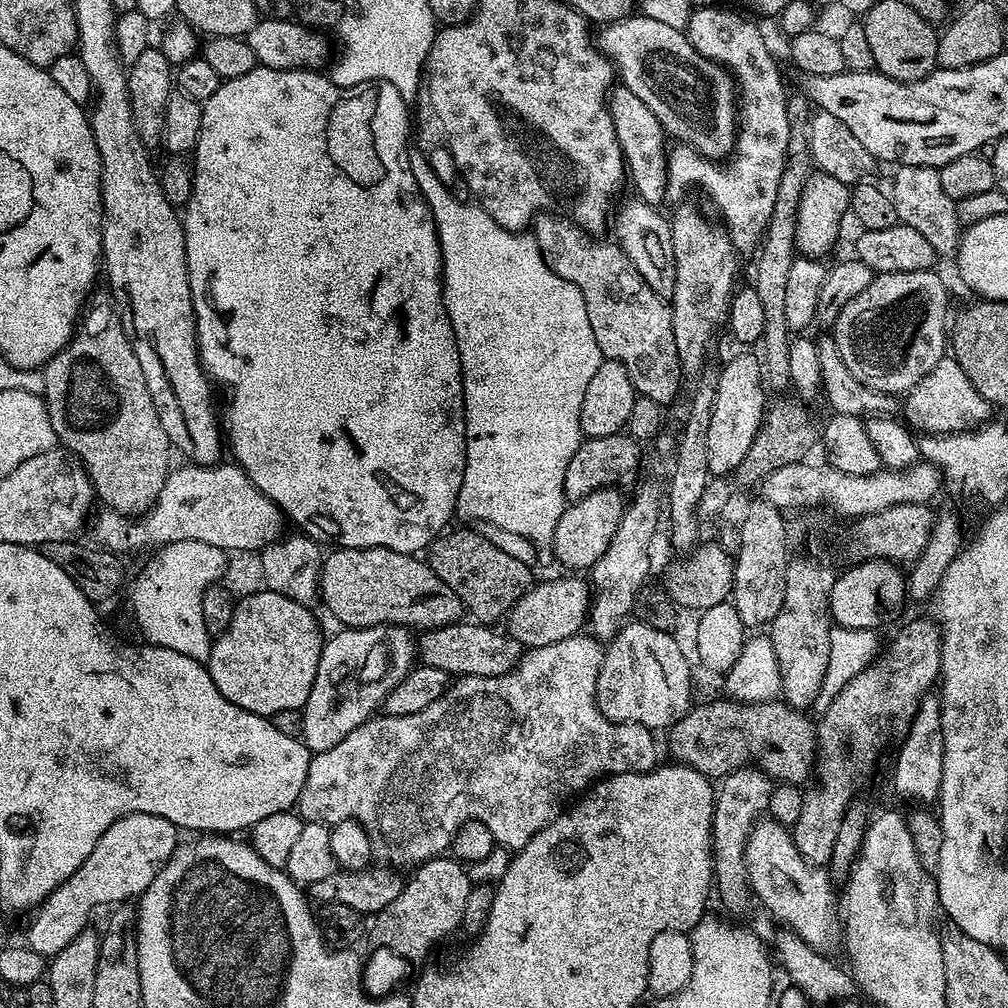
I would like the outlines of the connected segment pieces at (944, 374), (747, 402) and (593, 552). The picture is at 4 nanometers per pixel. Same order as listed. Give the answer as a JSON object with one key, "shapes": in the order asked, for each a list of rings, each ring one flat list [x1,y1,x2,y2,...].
{"shapes":[[[945,358,922,378,903,397,902,412,903,419,909,425,917,424,924,434,947,434,949,432,972,432,976,428,983,428,985,424,993,419,993,405,988,403,978,390,974,390,974,382,966,378,966,374,954,358]],[[736,356,718,373,717,396,707,435,707,461,713,477,731,477,764,424,766,376,761,361,752,356]],[[615,487,600,488,597,492,586,494,578,501,569,503,564,509,562,518,558,518,558,526,554,530,554,538,550,545,550,552,556,555,560,564,568,568,584,568,591,570,606,554,614,534,618,530,618,522,622,522,622,514,626,507,626,500,619,496]]]}

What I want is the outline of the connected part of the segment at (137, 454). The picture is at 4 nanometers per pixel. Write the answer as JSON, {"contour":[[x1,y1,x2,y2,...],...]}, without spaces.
{"contour":[[105,295,106,297,98,296,87,305,86,311,81,315,76,330,72,333,72,339,69,340,67,346,42,369,44,374,44,405,48,408,50,422,54,426,57,441,84,465,84,469,87,470,88,477,92,482,93,493,98,497,99,503,101,500,104,506,107,506,111,511,121,513,126,517,139,518,152,507,166,482,170,471,170,465,168,465,170,445,166,430,162,430,162,422,158,422,158,410,154,410,154,398,150,398,150,390,146,390,146,378,142,378,142,366,132,349,129,329,120,321,117,305,107,295]]}

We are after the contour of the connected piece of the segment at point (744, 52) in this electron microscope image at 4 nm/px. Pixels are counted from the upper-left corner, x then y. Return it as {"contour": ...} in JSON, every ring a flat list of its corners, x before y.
{"contour":[[697,7,693,11,692,17,686,27,686,35,689,40,701,52,707,60,712,60,716,64,723,64,727,66,733,77,738,81,738,131,736,134,736,147,727,162,717,162,715,160,707,160,700,152,694,151,689,144,683,142,675,145,668,154,668,200,674,202,674,200,680,200,687,194,691,188,701,188,706,195,712,196,712,204,720,211,720,216,723,227,726,229,729,236,732,237,732,246,736,249,737,253,744,254,744,252,755,253,758,245,763,241,764,232,768,229,768,223,770,222,770,214,774,214,774,197,778,194,778,182,782,178,782,170,784,169,784,163,786,162,786,154,788,153,788,143,790,142,790,122,788,121,788,97,789,93,784,92,784,80,780,77,780,68,776,65,776,60,772,57,772,52,768,49,768,44,764,41,764,36,760,33,760,28,752,20,747,20,743,16,745,13,731,12,728,8,700,8]]}

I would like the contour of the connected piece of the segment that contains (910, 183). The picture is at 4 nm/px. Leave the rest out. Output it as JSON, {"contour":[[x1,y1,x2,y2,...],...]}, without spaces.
{"contour":[[899,165,895,169,896,177,892,180,890,195,894,202,894,210,898,210,900,223,906,226,914,226,918,234,924,238,936,251,937,257,951,257,960,247,962,225,956,213,956,201,946,194,942,188,942,178,938,168,930,166,906,166]]}

